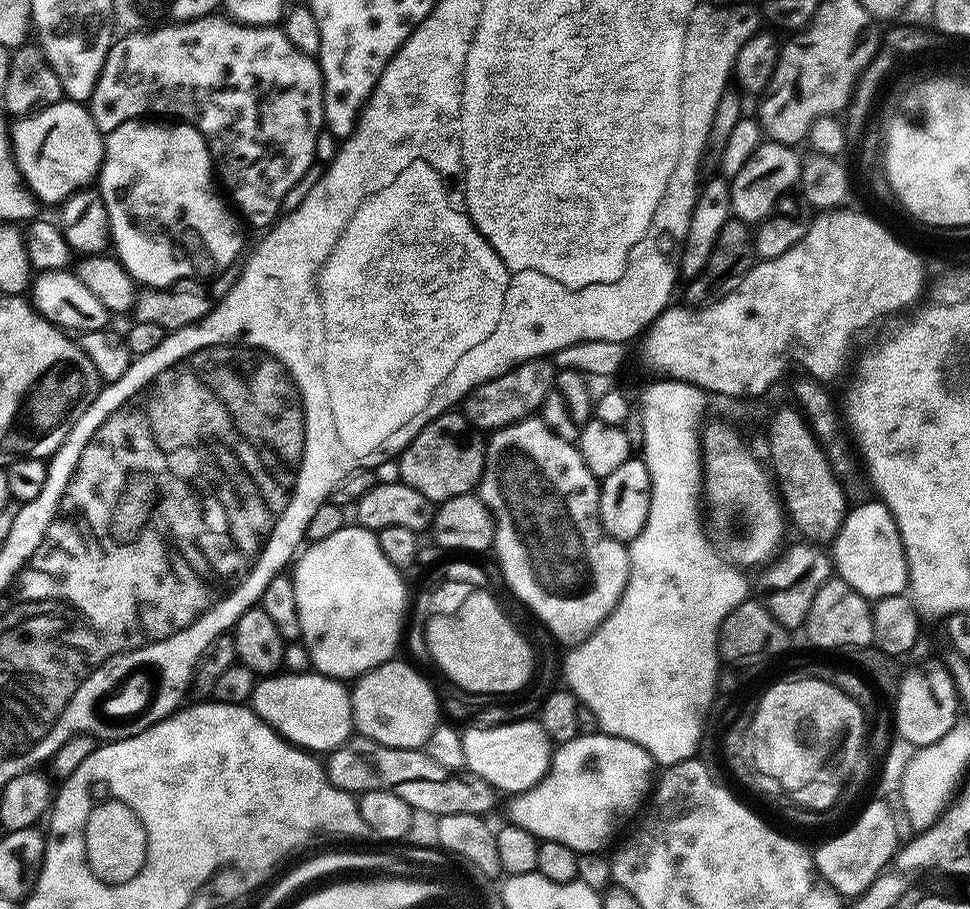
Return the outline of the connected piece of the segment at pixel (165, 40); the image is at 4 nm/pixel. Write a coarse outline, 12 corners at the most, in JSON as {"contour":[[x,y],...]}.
{"contour":[[224,14],[132,30],[100,133],[197,128],[235,211],[281,215],[325,127],[319,63]]}

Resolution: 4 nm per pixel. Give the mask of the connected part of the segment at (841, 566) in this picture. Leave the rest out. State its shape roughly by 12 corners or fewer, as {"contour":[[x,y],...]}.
{"contour":[[879,499],[849,507],[834,572],[875,602],[909,587],[908,555]]}

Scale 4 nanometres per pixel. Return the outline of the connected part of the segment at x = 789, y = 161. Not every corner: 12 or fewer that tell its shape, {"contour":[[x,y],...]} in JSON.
{"contour":[[761,142],[730,178],[732,216],[759,225],[800,182],[797,149]]}

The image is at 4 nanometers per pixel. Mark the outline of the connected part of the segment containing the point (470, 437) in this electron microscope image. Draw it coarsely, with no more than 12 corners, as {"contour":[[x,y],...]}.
{"contour":[[459,411],[400,453],[400,480],[443,502],[479,485],[485,437]]}

